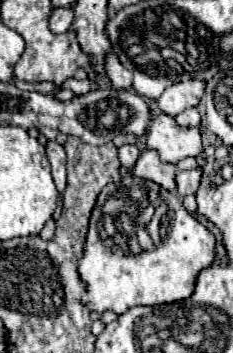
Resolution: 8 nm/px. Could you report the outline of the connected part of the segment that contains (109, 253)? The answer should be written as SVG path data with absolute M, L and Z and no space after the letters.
M114 183L102 189L96 201L98 205L94 207L90 217L86 249L78 267L80 277L88 285L82 301L90 305L92 311L104 313L110 309L122 315L136 305L164 305L164 303L176 303L188 299L194 293L198 273L214 263L214 255L216 255L214 235L200 221L196 221L194 215L190 215L184 209L182 201L175 192L161 188L160 196L168 207L166 237L154 251L132 253L126 235L122 235L122 227L110 225L110 229L106 229L104 225L102 203L106 203L108 197L114 197L118 193L116 189L118 187Z

